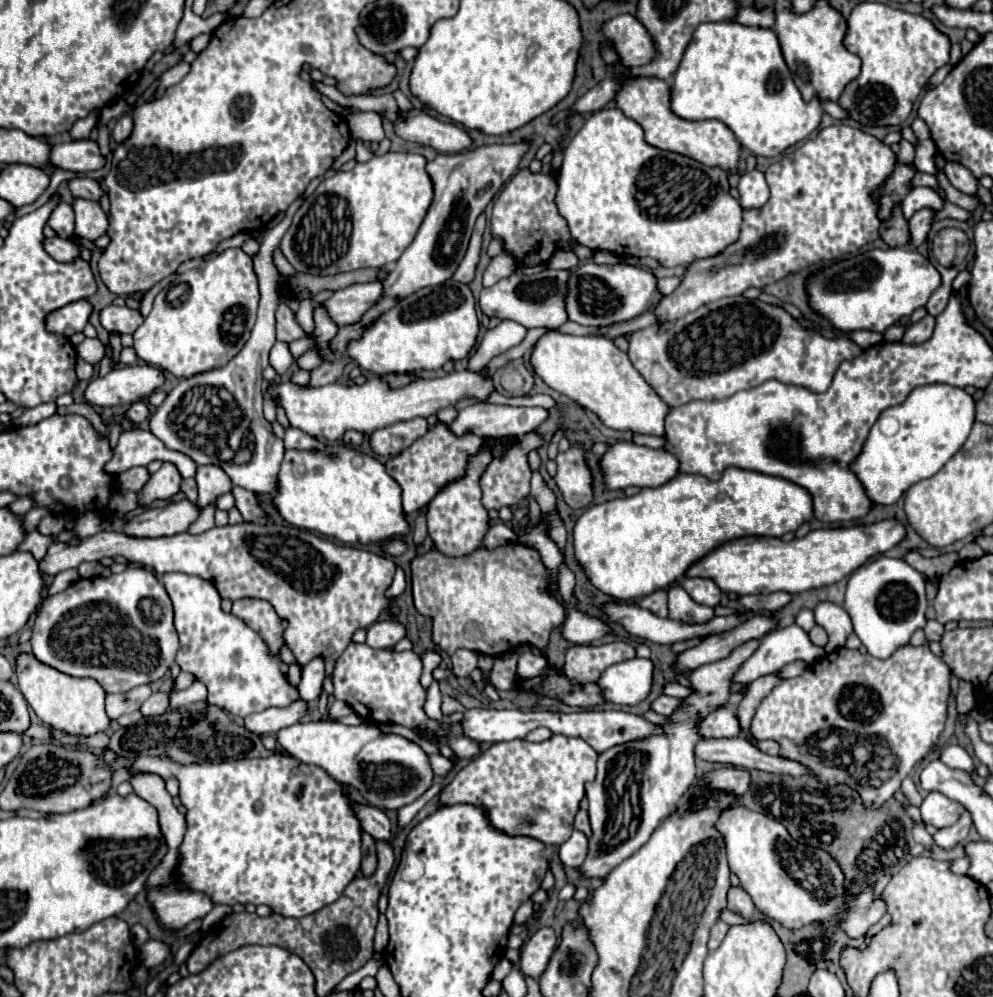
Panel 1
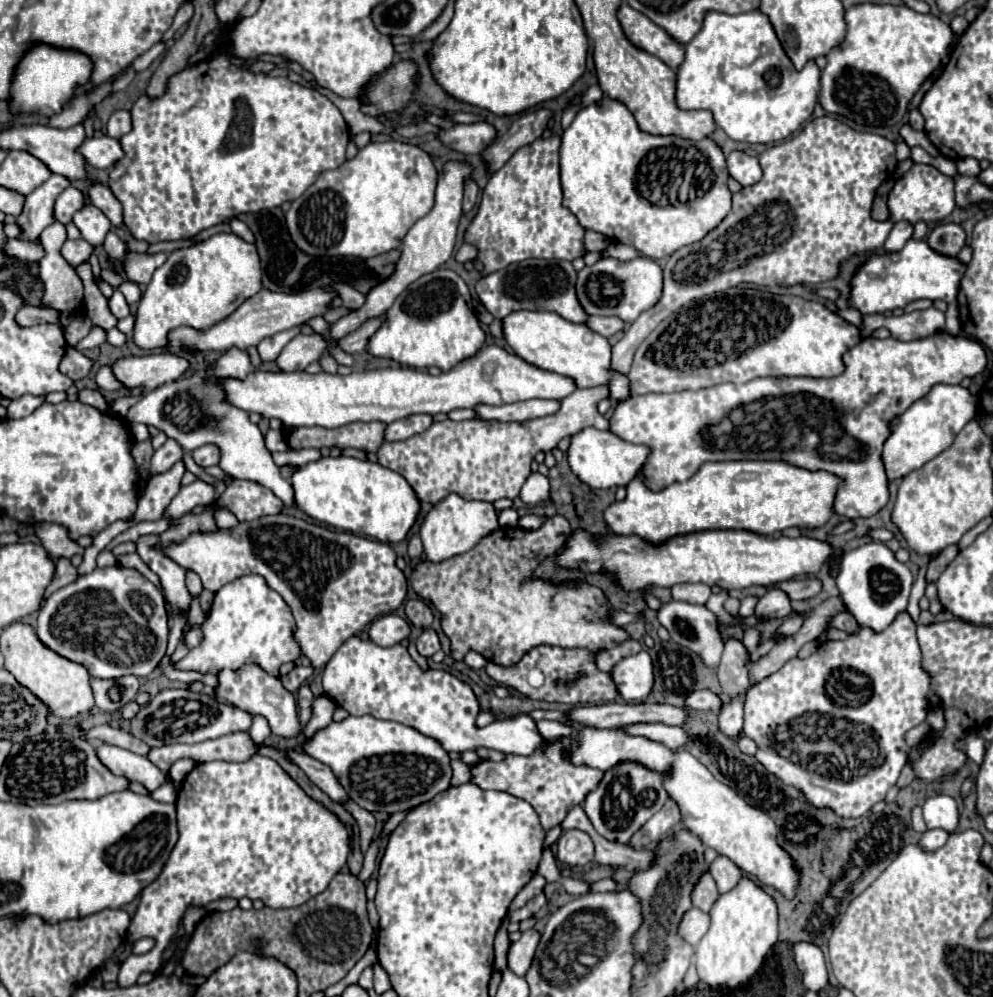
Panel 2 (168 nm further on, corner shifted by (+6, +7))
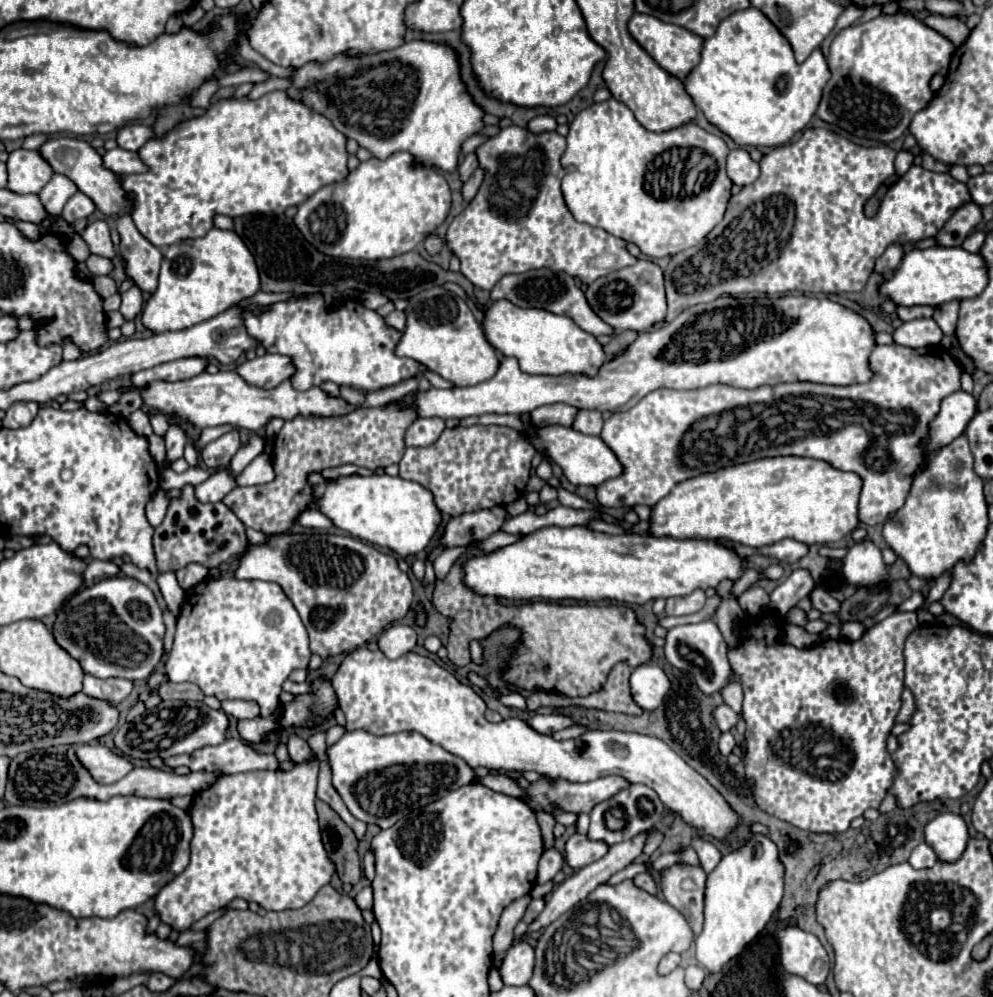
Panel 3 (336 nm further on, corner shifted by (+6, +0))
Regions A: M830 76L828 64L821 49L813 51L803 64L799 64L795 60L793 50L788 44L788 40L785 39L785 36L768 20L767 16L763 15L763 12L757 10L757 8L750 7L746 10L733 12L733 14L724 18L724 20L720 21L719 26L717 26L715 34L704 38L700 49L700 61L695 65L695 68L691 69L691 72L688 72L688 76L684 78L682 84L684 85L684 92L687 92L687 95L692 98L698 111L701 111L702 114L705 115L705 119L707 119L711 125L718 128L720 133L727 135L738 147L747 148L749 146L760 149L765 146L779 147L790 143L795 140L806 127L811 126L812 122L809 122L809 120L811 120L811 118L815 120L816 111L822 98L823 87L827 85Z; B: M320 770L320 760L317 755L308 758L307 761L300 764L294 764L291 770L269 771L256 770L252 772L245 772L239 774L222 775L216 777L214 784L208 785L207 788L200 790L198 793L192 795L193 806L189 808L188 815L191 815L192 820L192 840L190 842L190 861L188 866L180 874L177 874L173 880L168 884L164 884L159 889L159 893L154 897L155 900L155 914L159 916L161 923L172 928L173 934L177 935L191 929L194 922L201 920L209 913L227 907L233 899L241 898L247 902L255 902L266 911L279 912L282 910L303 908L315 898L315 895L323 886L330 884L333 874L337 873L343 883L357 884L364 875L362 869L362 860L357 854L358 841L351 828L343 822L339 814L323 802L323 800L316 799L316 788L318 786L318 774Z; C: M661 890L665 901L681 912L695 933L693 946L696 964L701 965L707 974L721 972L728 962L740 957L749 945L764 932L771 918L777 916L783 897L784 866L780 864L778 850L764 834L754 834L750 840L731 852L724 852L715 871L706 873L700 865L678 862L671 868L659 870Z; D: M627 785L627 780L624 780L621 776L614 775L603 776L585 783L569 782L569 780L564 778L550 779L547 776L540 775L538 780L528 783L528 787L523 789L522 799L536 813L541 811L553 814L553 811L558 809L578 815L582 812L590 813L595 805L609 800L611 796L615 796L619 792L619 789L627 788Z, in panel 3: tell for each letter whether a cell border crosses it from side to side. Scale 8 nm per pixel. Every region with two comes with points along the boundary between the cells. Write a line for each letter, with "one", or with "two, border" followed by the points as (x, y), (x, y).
A: one
B: two, border (316, 799), (313, 803), (320, 825), (322, 843), (333, 861), (336, 872)
C: two, border (707, 873), (704, 887), (703, 925), (696, 937)
D: one

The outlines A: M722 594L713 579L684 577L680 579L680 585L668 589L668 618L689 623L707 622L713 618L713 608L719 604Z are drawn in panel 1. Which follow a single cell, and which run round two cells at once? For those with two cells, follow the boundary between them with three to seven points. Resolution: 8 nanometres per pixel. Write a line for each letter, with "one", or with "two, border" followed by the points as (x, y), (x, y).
A: two, border (680, 584), (696, 601), (713, 607)

